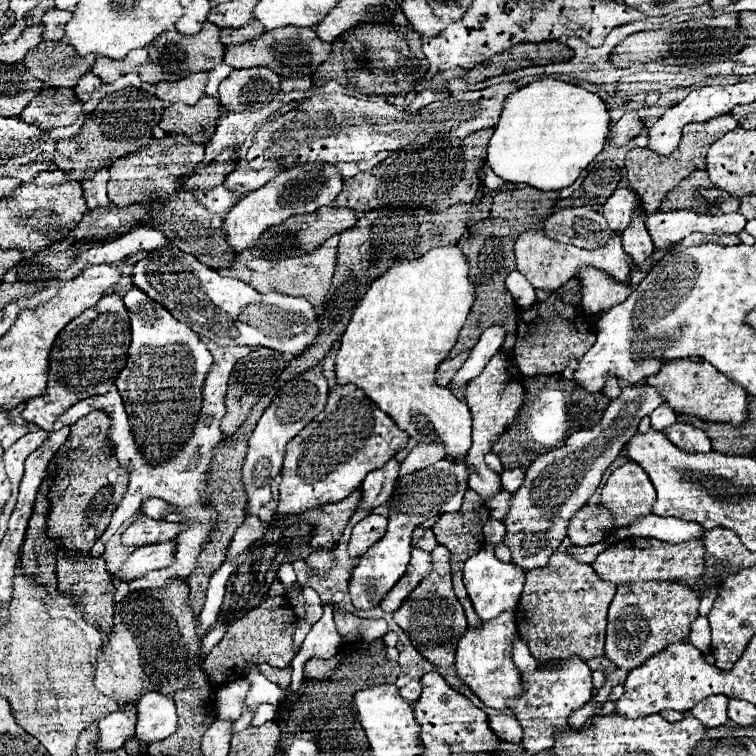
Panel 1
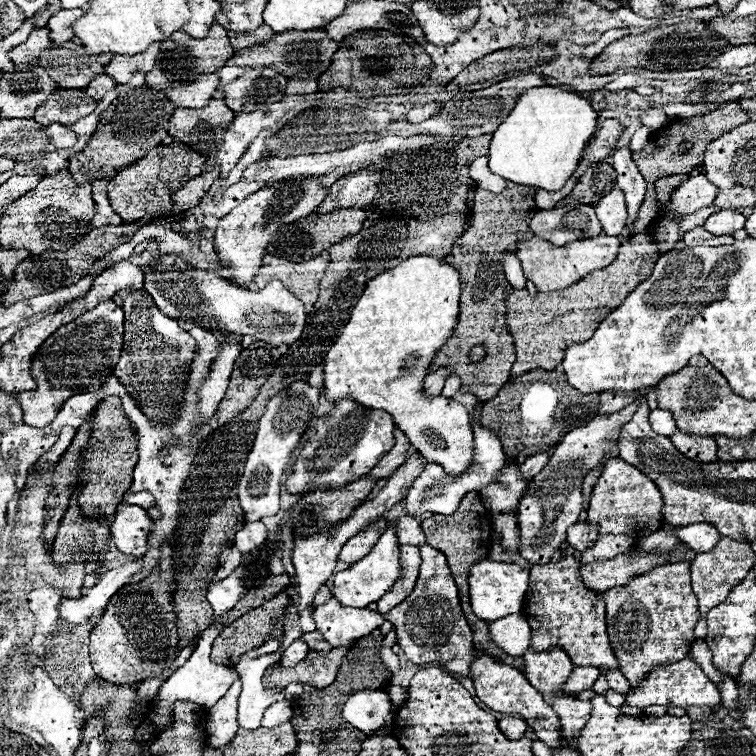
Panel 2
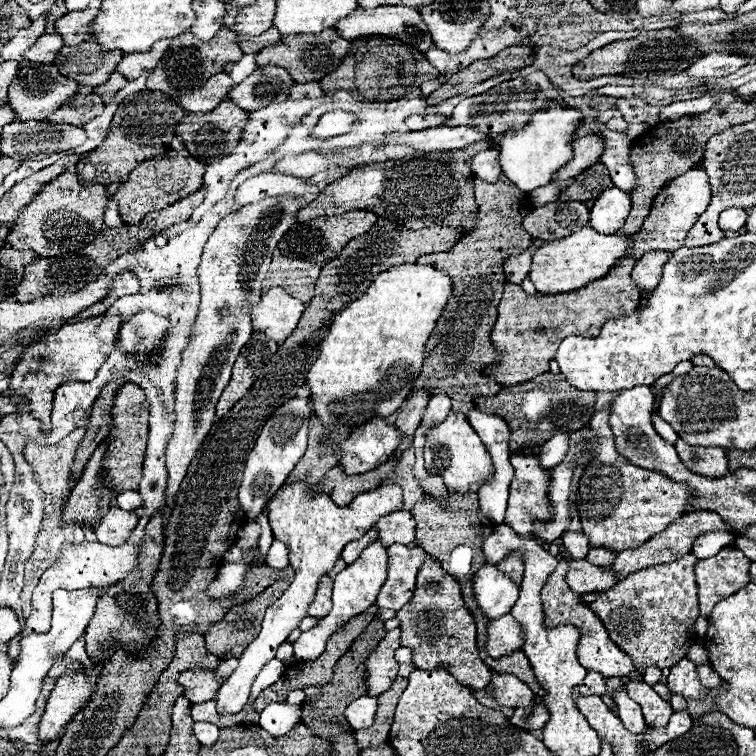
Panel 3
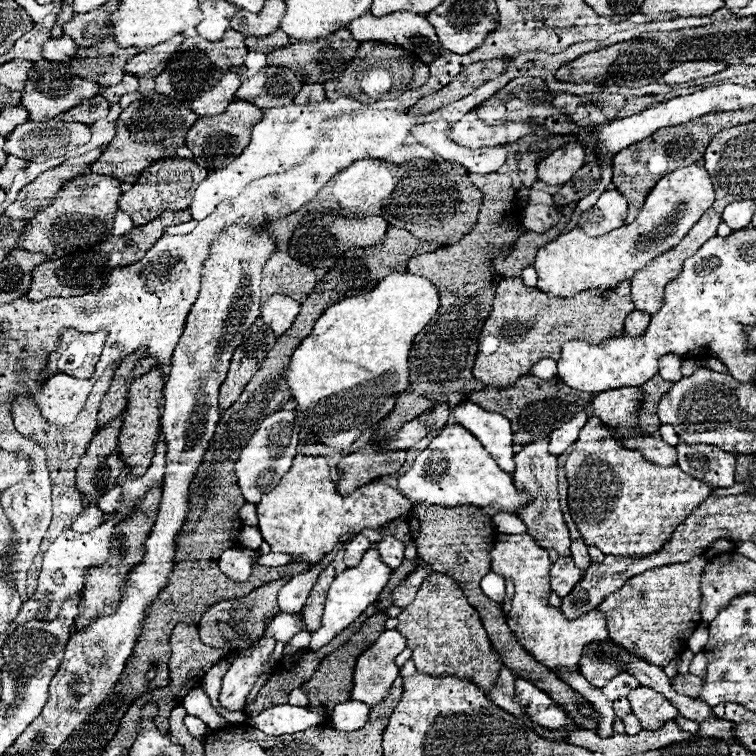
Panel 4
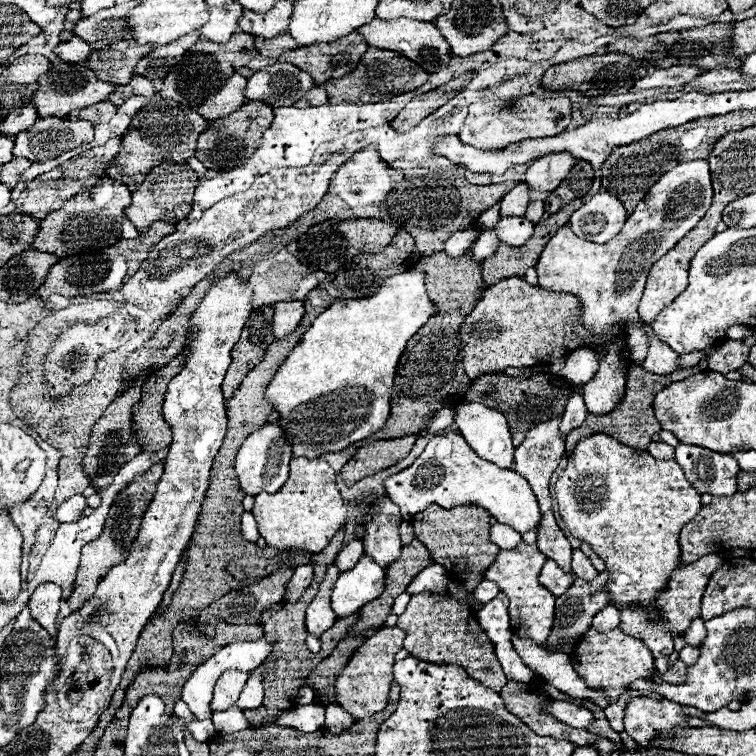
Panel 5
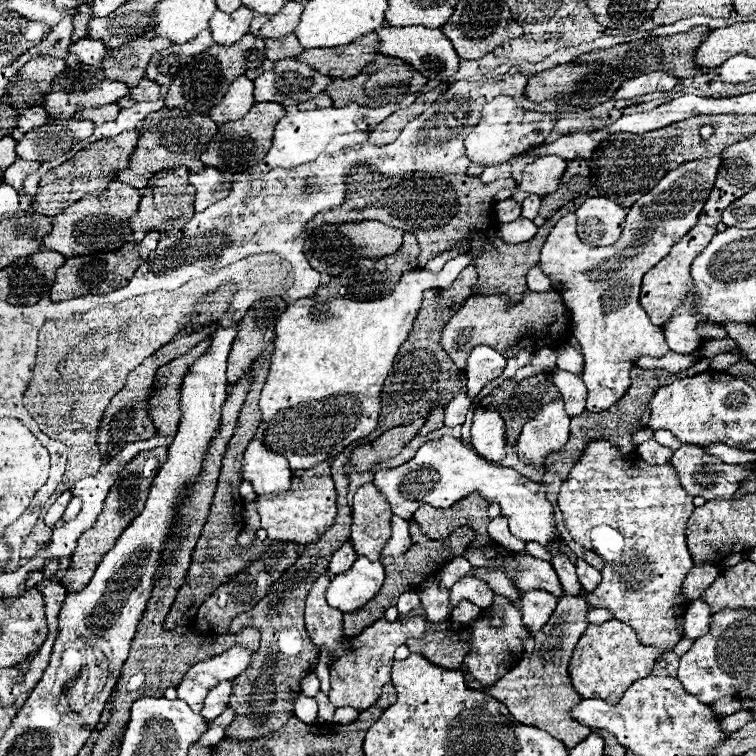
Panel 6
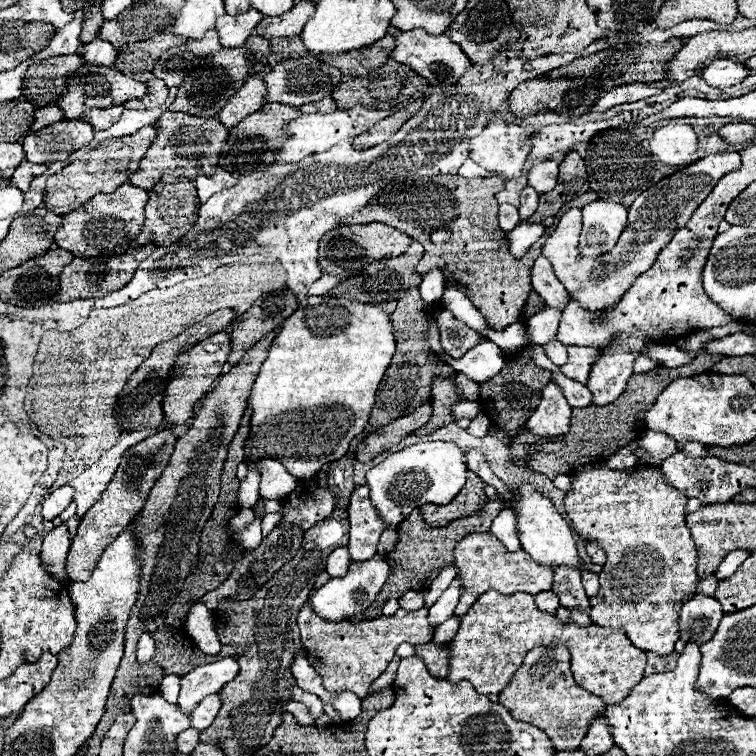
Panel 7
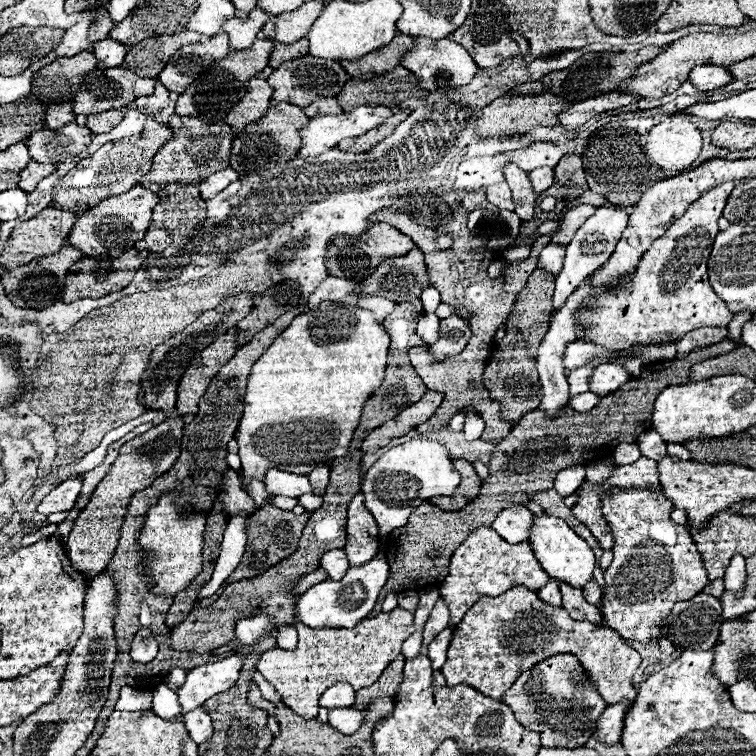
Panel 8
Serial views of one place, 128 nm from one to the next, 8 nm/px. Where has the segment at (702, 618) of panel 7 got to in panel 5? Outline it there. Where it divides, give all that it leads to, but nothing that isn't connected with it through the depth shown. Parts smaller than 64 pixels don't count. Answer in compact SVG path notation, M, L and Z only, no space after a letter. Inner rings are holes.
M696 618L690 624L690 628L684 632L684 640L690 646L700 646L704 642L704 636L706 636L706 628L704 628L704 620L702 618Z

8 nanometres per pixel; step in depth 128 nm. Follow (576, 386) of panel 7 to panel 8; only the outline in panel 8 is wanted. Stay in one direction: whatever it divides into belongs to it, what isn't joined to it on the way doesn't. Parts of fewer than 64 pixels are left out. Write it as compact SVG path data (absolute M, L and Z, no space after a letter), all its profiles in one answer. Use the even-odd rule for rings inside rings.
M584 392L584 394L578 394L578 396L570 398L570 406L574 410L578 410L578 412L588 412L588 410L592 410L596 406L598 400L600 398L594 392Z

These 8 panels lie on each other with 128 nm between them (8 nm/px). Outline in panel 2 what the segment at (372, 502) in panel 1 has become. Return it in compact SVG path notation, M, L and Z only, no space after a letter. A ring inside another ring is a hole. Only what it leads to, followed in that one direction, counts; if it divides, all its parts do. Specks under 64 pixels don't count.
M396 428L394 430L394 434L396 434L396 444L394 444L394 448L378 462L378 466L368 474L368 478L374 478L374 480L382 480L382 478L388 478L406 458L408 458L408 446L410 446L410 442L408 442L408 438Z

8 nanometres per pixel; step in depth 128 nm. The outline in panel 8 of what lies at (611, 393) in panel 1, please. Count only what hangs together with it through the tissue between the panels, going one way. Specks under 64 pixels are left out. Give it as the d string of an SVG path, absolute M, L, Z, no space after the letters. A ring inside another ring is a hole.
M614 488L602 498L600 508L610 528L610 534L614 536L614 558L612 558L610 568L604 572L606 592L600 602L602 624L618 630L622 638L642 642L642 644L666 638L668 628L664 626L664 620L672 614L672 606L676 602L696 596L696 592L702 592L702 588L710 582L706 578L706 570L702 566L702 560L700 560L700 554L696 550L692 536L682 524L672 522L670 514L676 506L666 498L662 490L650 492L648 488L646 490Z

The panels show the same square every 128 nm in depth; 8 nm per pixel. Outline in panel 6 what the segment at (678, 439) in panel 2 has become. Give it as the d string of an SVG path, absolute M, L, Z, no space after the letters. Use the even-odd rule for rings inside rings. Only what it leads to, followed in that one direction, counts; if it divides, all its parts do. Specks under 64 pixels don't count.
M684 444L674 452L672 466L678 470L680 482L686 488L686 492L690 496L702 496L706 500L732 498L734 492L740 486L740 480L744 480L744 476L754 474L754 470L744 470L744 468L740 468L736 464L724 464L720 458L716 458L716 456L708 454L704 448L692 446L692 444Z

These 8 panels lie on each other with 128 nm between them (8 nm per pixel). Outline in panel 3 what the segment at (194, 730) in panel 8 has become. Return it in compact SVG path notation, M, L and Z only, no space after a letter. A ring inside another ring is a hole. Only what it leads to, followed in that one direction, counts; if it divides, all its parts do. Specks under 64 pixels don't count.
M294 482L286 488L280 488L278 494L266 504L266 514L270 518L274 538L282 540L288 546L290 566L296 570L296 574L294 574L294 580L290 582L290 588L284 592L284 596L280 596L280 600L276 600L266 610L260 634L244 650L244 654L240 656L238 668L228 676L228 680L222 684L220 692L216 694L216 708L220 716L238 714L242 710L242 706L250 696L250 688L258 672L266 662L274 658L276 648L290 636L290 632L300 626L300 620L304 620L304 616L308 614L308 606L316 596L320 578L334 568L336 560L340 558L340 552L344 550L344 544L358 540L382 516L392 514L404 506L400 484L386 484L372 492L360 494L344 508L336 506L326 494L310 496L310 490L312 488L306 488L302 482Z

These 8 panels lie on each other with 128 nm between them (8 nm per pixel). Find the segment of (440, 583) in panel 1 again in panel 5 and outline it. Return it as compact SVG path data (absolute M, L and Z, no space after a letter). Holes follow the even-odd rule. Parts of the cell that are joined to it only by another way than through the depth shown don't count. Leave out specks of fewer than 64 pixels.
M448 588L436 590L436 592L430 590L430 592L414 594L410 598L406 612L398 616L396 626L406 632L404 648L410 652L410 656L430 662L430 664L460 666L474 680L482 682L484 686L488 686L494 692L500 692L500 688L504 688L504 684L508 682L502 672L502 666L494 654L494 644L490 642L490 638L478 624L476 614L468 606L460 604L450 594Z

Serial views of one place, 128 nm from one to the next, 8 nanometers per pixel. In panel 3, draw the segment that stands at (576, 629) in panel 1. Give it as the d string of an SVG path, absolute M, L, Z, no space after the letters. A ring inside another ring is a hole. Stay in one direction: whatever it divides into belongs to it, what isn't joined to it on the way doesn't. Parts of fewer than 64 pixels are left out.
M560 560L556 570L548 576L546 584L542 586L540 594L542 594L542 608L544 608L544 626L546 628L554 628L554 626L562 626L562 624L572 624L576 626L582 636L578 640L578 650L576 656L580 660L580 664L588 670L588 672L600 672L606 678L608 676L628 676L634 670L632 660L620 652L620 648L616 648L616 644L608 638L608 632L604 628L604 624L600 622L600 618L596 616L596 612L584 604L580 600L580 594L572 592L570 586L566 584L566 574L568 574L568 560Z

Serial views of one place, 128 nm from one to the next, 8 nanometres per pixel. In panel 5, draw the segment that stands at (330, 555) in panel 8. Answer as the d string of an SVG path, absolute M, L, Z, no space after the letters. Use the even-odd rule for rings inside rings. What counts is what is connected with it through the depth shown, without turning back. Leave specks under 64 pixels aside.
M352 540L352 542L336 556L334 566L336 566L340 572L344 572L344 570L348 570L348 568L354 568L354 566L358 564L360 556L364 556L364 544L362 544L362 540Z

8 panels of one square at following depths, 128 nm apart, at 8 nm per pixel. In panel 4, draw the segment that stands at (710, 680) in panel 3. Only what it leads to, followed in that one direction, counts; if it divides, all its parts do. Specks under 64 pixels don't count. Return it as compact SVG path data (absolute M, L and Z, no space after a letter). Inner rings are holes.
M700 652L700 654L694 656L694 660L692 660L692 664L690 664L690 674L698 676L698 678L704 678L704 674L706 674L706 666L708 666L706 656Z

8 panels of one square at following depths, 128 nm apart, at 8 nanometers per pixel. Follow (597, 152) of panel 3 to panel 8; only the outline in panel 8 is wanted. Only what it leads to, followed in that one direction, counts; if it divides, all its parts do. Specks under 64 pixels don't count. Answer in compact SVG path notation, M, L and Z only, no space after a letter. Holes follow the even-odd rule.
M550 166L536 168L536 170L532 170L528 176L530 176L530 180L532 180L532 186L534 186L534 192L536 192L536 194L548 190L548 188L554 184L554 170L552 170Z

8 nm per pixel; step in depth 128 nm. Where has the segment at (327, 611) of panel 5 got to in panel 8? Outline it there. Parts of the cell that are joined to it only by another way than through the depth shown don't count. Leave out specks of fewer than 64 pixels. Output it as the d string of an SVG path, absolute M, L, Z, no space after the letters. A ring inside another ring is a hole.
M396 608L382 612L376 618L366 618L354 628L308 628L296 622L298 648L282 650L274 648L266 656L260 656L256 670L282 694L282 700L298 716L312 720L318 714L318 700L324 688L346 682L360 690L372 686L384 668L400 654L400 646L414 634L414 614Z

